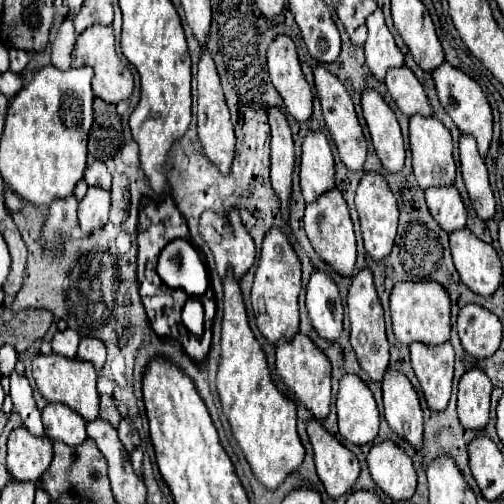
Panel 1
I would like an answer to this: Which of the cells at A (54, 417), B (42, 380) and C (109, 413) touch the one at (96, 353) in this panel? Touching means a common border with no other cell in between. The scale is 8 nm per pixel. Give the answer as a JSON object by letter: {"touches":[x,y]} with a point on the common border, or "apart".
{"A":"apart","B":{"touches":[87,361]},"C":"apart"}

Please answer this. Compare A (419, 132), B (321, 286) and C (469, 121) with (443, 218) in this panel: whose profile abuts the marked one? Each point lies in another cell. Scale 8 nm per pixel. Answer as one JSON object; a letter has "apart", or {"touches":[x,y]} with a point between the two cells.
{"A":{"touches":[438,186]},"B":"apart","C":"apart"}

